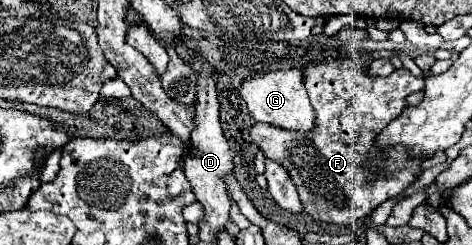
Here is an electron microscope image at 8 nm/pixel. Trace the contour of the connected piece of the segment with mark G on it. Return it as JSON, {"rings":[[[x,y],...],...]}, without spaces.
{"rings":[[[270,71],[266,75],[256,75],[252,79],[246,79],[240,87],[242,99],[248,105],[250,115],[258,123],[270,123],[280,129],[288,131],[312,131],[316,127],[316,113],[312,111],[304,81],[302,81],[302,71]]]}

